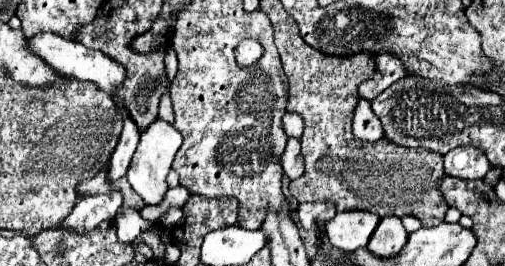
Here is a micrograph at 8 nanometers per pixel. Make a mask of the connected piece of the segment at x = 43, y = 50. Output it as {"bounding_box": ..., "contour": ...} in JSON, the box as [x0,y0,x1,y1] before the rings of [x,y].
{"bounding_box":[27,32,125,96],"contour":[[[45,32],[45,34],[31,36],[31,38],[27,38],[27,50],[31,50],[33,54],[39,54],[39,58],[43,58],[61,76],[77,78],[77,80],[89,80],[89,82],[97,84],[101,90],[105,90],[107,94],[111,94],[111,96],[115,94],[117,86],[125,78],[123,66],[119,66],[117,62],[107,58],[103,52],[95,52],[91,48],[85,48],[83,44],[79,44],[75,40],[67,40],[67,38],[59,36],[59,34]]]}

